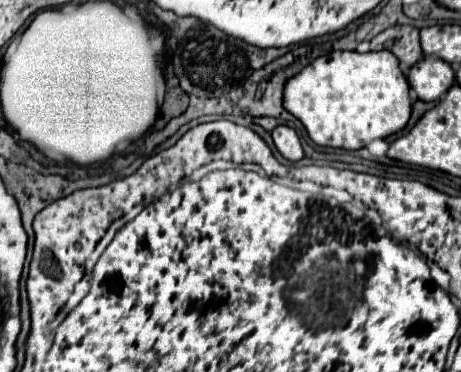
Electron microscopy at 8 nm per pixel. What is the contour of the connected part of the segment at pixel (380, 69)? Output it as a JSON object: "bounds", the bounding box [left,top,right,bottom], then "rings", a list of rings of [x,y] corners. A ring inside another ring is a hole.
{"bounds":[283,50,411,150],"rings":[[[335,50],[327,56],[321,56],[307,64],[299,74],[289,78],[283,86],[283,108],[293,114],[305,126],[309,138],[317,146],[329,148],[345,148],[359,150],[367,146],[375,138],[387,138],[405,128],[411,116],[411,100],[409,100],[409,82],[399,72],[399,60],[387,52],[341,52]]]}

